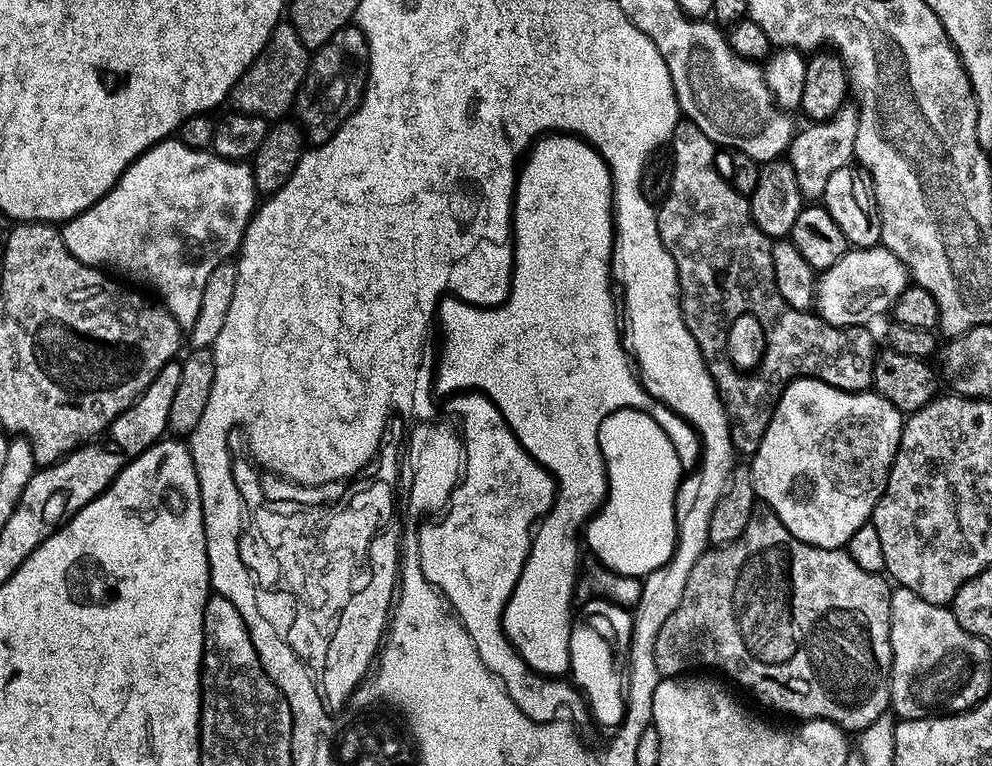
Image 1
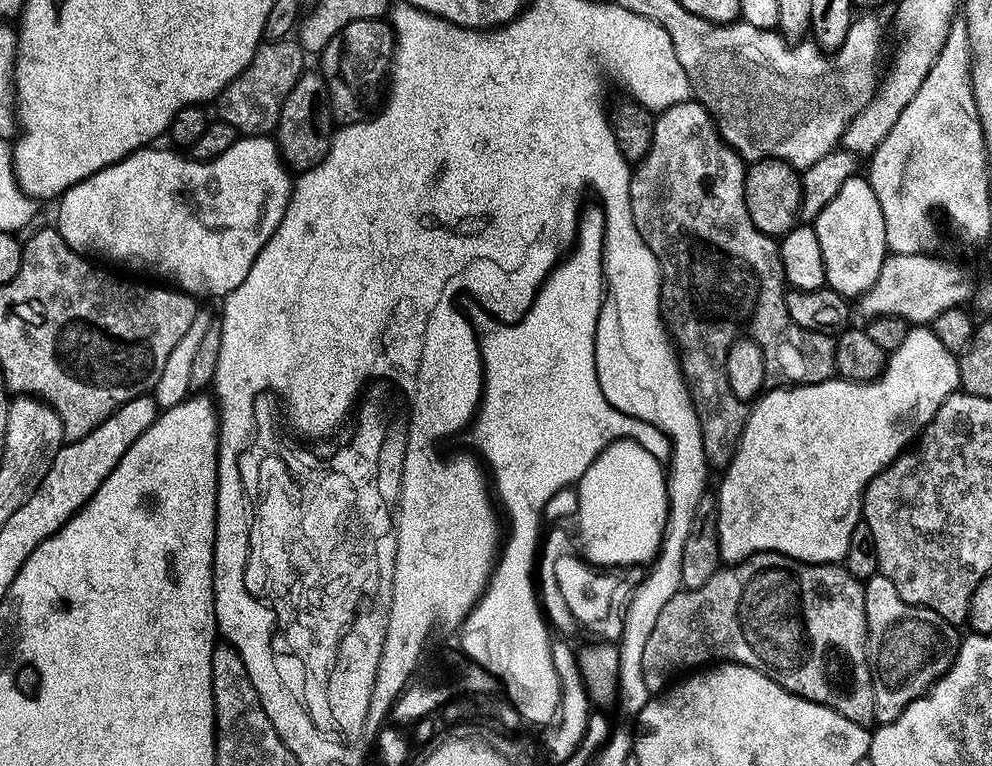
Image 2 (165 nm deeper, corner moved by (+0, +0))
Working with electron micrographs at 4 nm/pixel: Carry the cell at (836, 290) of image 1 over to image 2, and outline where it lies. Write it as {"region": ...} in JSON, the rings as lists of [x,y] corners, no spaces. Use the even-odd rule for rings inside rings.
{"region":[[[889,254],[878,274],[876,284],[859,297],[864,318],[901,316],[912,326],[928,326],[951,308],[967,305],[972,296],[972,276],[956,264],[943,264],[936,254]]]}

